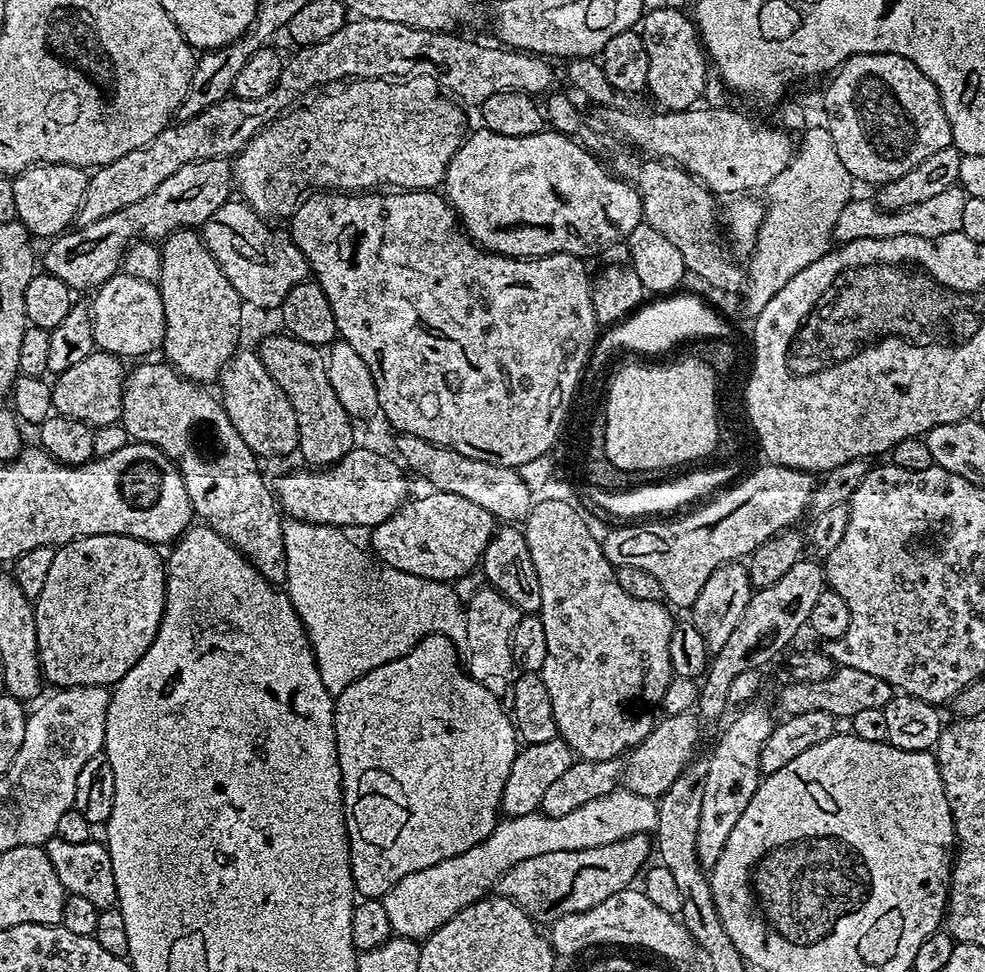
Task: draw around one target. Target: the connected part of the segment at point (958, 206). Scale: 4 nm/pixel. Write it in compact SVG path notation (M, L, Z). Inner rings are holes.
M957 186L950 190L942 190L934 198L926 202L918 202L918 206L910 206L906 210L886 212L881 210L871 199L853 198L838 214L838 222L834 233L840 242L861 240L867 236L921 236L922 238L938 238L942 234L954 234L962 226L962 210L966 207L968 196L963 188Z

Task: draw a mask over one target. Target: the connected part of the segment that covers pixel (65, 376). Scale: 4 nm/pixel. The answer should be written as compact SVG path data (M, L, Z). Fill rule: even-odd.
M93 350L82 362L59 373L52 384L52 407L59 415L85 420L93 429L117 423L122 414L122 398L126 379L125 361L108 352Z

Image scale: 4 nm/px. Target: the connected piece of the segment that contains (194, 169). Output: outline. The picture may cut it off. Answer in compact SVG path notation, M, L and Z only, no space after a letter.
M227 159L190 162L182 166L182 170L174 170L166 182L146 194L146 198L134 202L134 206L126 206L114 214L98 218L98 222L81 224L49 239L48 249L42 252L43 271L54 278L62 278L62 282L73 290L95 290L121 271L129 244L138 240L160 242L182 228L202 226L233 192L232 166Z

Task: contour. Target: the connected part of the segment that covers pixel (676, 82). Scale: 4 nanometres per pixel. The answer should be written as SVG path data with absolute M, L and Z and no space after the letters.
M649 8L638 31L644 38L646 59L650 62L647 95L652 95L661 109L670 112L683 112L693 107L704 92L708 72L710 76L710 61L693 17L679 8Z

